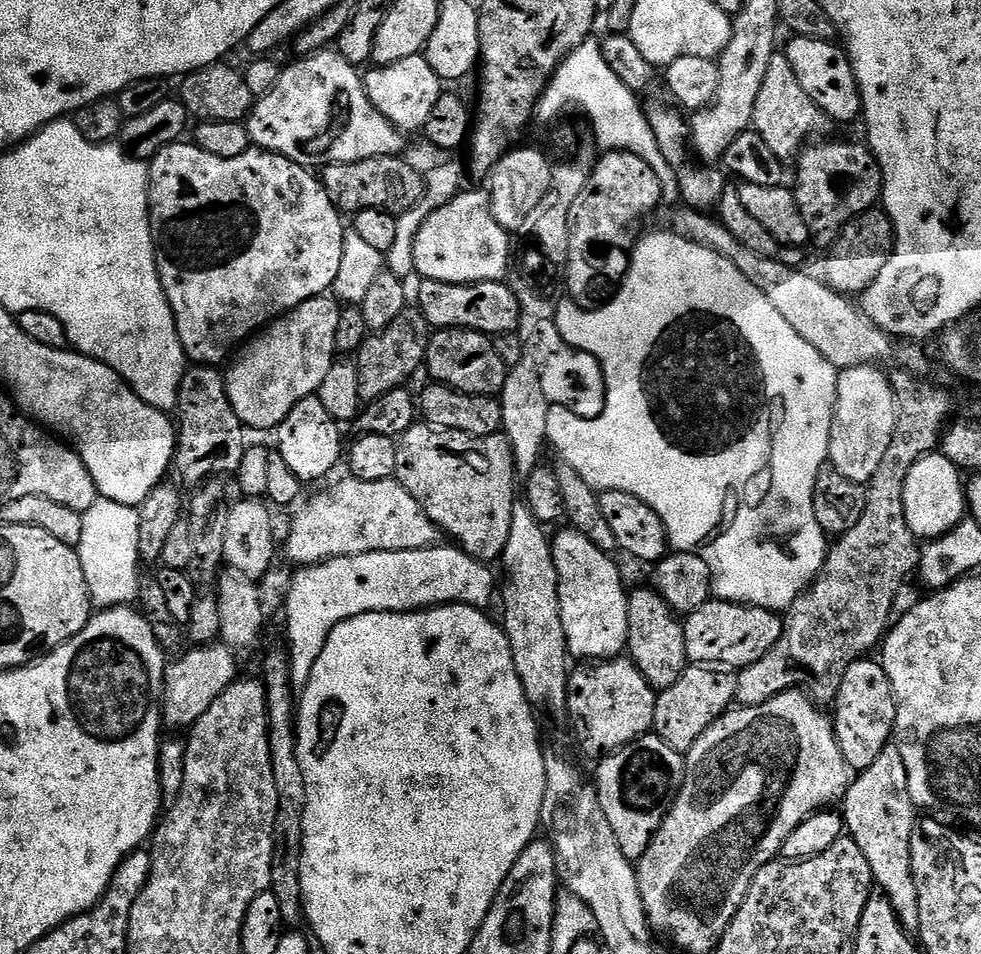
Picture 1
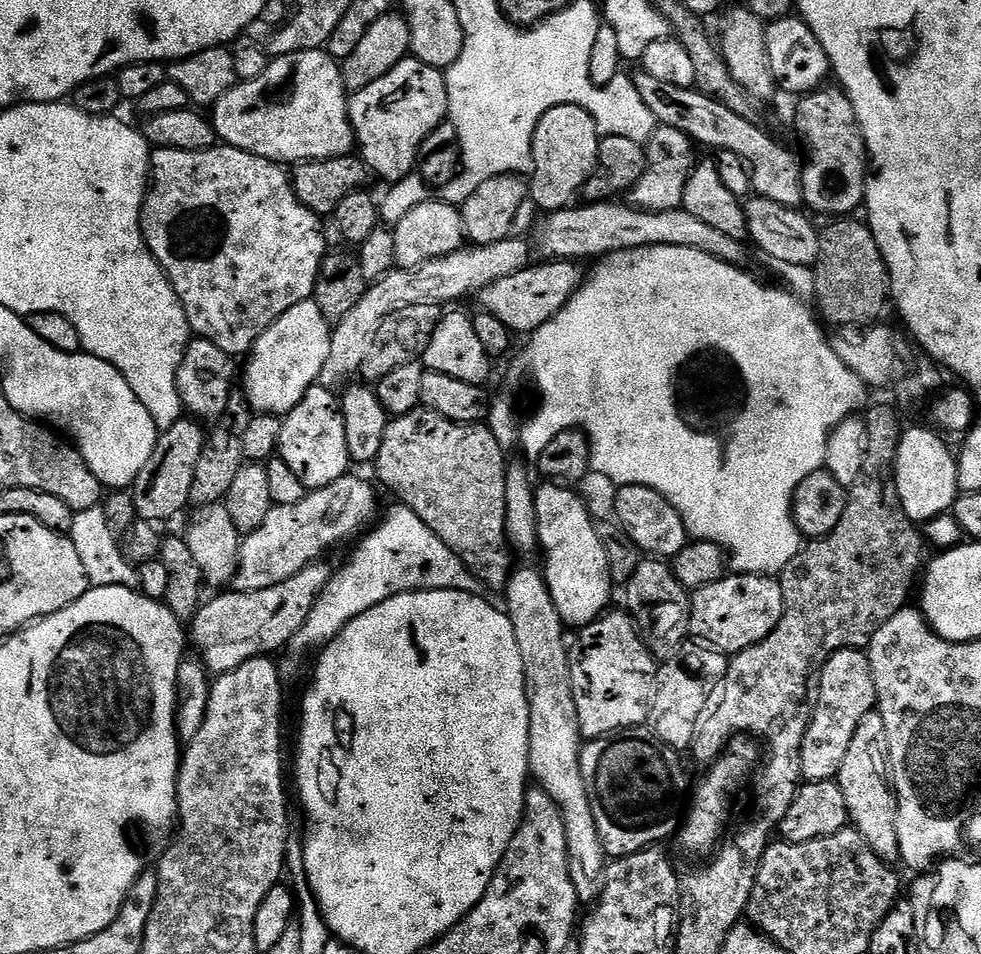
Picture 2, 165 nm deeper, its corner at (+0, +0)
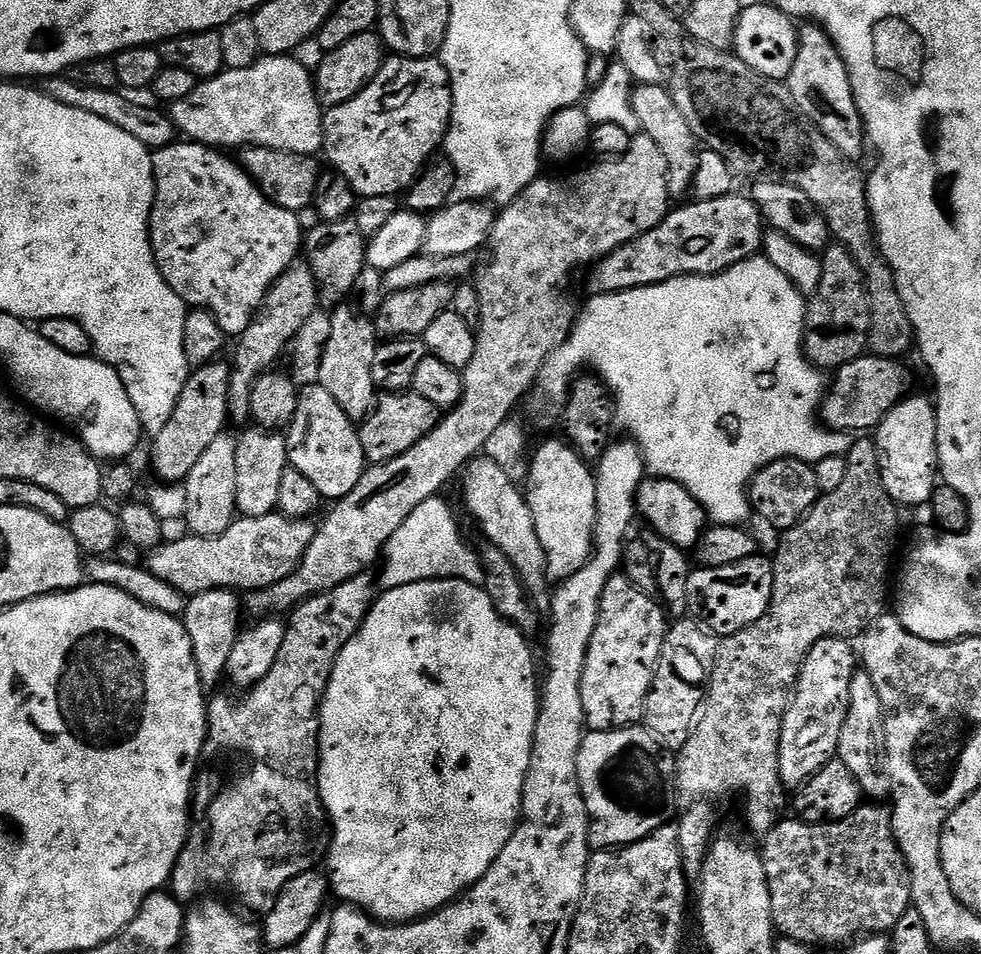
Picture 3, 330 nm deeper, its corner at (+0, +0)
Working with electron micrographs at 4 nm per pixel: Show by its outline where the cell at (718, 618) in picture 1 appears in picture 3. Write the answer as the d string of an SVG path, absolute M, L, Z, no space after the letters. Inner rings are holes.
M755 554L721 568L697 567L690 574L686 594L691 619L703 624L717 638L733 636L738 630L746 630L746 626L754 626L766 614L774 594L772 560Z

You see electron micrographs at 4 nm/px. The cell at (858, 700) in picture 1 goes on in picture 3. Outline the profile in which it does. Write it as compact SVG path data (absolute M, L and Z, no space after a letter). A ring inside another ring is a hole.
M826 638L806 654L800 667L800 677L796 679L796 690L792 694L782 730L780 731L780 777L785 789L799 790L807 784L808 779L828 761L837 755L838 734L842 734L842 722L846 722L846 714L850 706L850 680L858 671L858 652L847 640Z

